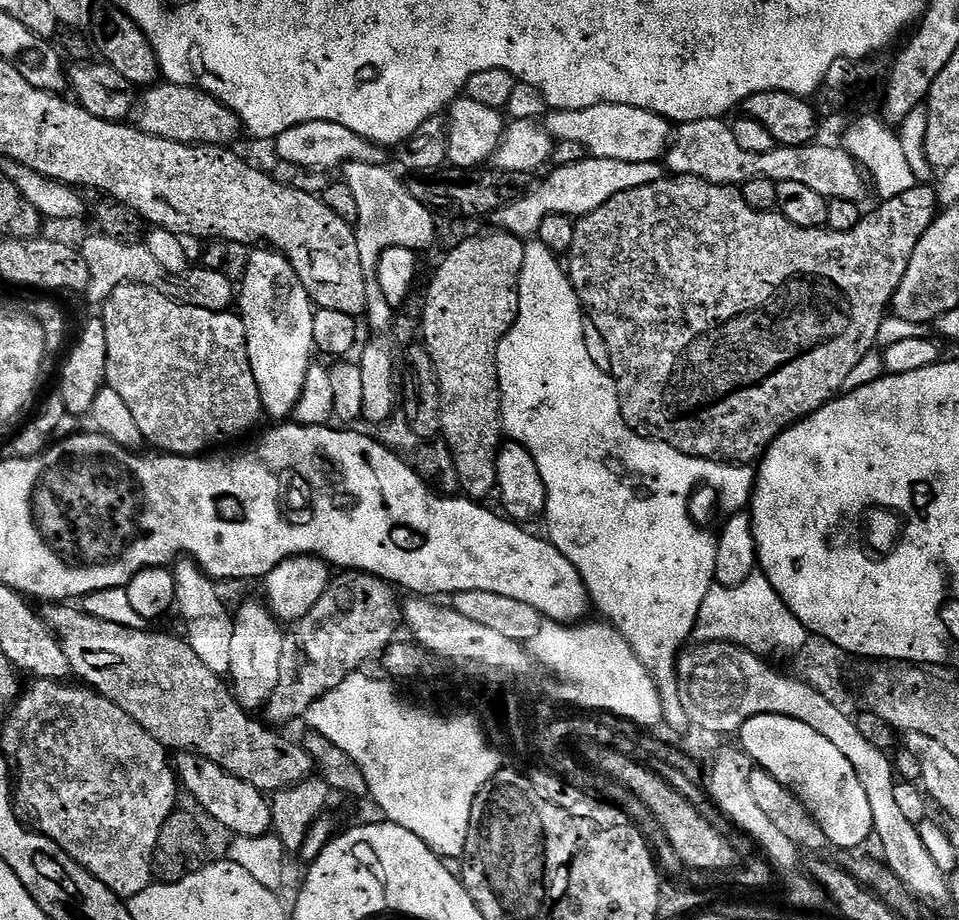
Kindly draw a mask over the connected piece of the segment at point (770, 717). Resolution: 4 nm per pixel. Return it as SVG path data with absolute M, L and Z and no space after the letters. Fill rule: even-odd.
M762 714L750 718L750 722L746 722L738 733L739 747L747 752L751 758L753 765L759 766L763 771L770 773L775 780L782 782L782 786L786 786L786 790L790 790L802 802L802 806L806 806L806 810L818 822L818 826L822 826L822 834L826 834L829 845L836 848L856 848L852 850L860 850L868 843L868 839L874 834L872 831L872 815L870 814L870 801L866 799L866 790L862 786L862 782L858 782L858 774L854 770L854 766L850 766L850 762L846 762L846 757L842 754L842 750L836 749L831 742L826 742L826 738L822 738L822 734L818 734L818 730L810 730L810 726L806 726L806 722L798 722L794 718L786 718L785 716L775 716L774 714Z

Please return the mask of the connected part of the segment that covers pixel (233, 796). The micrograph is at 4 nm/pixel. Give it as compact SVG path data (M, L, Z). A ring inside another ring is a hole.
M193 752L179 753L174 760L174 771L183 791L185 788L222 827L229 828L232 834L266 836L273 831L272 806L269 797L254 786L234 778L214 762L196 756Z

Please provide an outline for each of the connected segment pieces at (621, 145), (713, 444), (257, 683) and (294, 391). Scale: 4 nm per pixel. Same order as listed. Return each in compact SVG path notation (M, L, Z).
M599 104L590 106L586 110L552 110L547 113L546 127L555 141L579 142L586 146L589 157L601 160L610 158L618 162L657 162L667 153L668 145L672 143L674 135L673 125L664 116L654 114L650 110L642 110L638 106L625 104Z
M673 175L671 178L654 182L650 186L638 186L638 190L626 190L622 194L614 194L614 198L610 198L610 202L598 206L598 210L579 217L575 221L574 246L566 253L566 271L568 277L572 279L572 285L576 291L577 298L580 300L580 306L584 309L585 317L594 326L598 326L598 334L602 334L602 338L606 338L606 346L612 355L613 365L617 369L620 367L620 376L618 375L616 386L620 395L622 418L626 420L629 426L638 435L642 435L646 439L657 440L660 443L668 443L674 449L681 451L682 454L702 459L717 460L719 464L748 466L753 462L759 461L763 457L768 445L774 443L787 428L791 428L792 425L799 424L800 421L805 420L808 416L812 416L823 404L836 399L837 396L845 391L844 383L846 382L846 378L850 378L850 370L854 370L854 366L858 366L858 362L862 362L862 358L869 356L873 349L875 349L872 347L875 346L876 339L880 336L880 327L884 324L884 315L889 315L894 294L906 274L906 266L910 266L910 258L914 258L914 246L918 246L922 234L926 234L926 230L930 230L930 226L935 222L937 215L937 189L935 187L927 188L924 182L920 182L917 183L915 188L906 190L906 194L898 194L894 198L880 202L880 205L869 216L868 213L861 215L858 226L854 226L854 230L832 232L827 226L823 228L803 228L802 226L794 226L794 222L790 222L785 216L781 216L779 211L759 212L758 210L754 210L748 205L746 198L742 198L739 187L727 184L711 184L702 178L694 178L693 176Z
M248 600L240 609L235 609L234 639L230 653L230 687L236 694L236 700L249 712L256 714L267 705L274 686L278 686L278 670L282 667L282 648L286 635L281 621L272 614L267 603Z
M267 246L253 252L256 253L244 268L244 281L238 284L238 315L246 330L248 357L254 370L254 382L258 382L263 415L267 419L269 416L272 422L284 422L295 413L298 398L302 398L302 390L306 386L306 374L314 367L312 355L316 356L318 352L314 340L314 305L294 266L281 252Z

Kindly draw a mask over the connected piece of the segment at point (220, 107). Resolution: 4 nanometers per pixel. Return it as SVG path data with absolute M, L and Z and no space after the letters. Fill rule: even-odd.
M160 82L149 87L139 97L139 116L138 127L141 132L166 138L170 142L232 146L235 145L235 140L242 136L242 125L234 110L230 110L218 97L203 92L201 88L181 84Z

